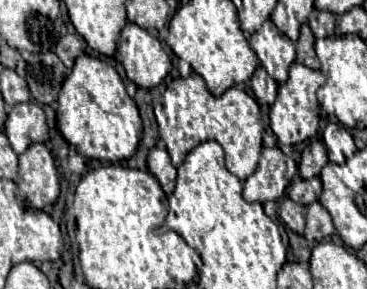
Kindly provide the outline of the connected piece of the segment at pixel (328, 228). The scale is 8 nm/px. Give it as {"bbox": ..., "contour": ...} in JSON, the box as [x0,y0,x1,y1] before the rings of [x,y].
{"bbox":[305,202,335,240],"contour":[[[313,202],[307,206],[307,228],[305,228],[305,238],[307,240],[321,240],[327,238],[335,232],[333,222],[329,212],[319,204]]]}

